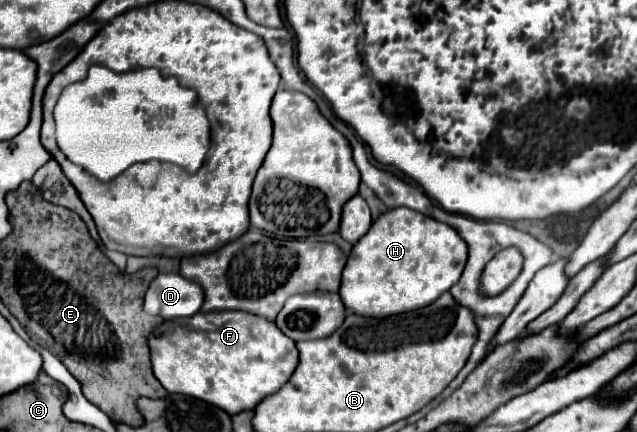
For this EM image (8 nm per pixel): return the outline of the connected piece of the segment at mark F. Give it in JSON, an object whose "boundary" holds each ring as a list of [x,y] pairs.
{"boundary":[[[245,311],[197,313],[193,319],[173,319],[173,323],[163,323],[155,331],[159,333],[153,333],[149,337],[149,347],[153,373],[159,383],[169,393],[197,397],[205,403],[221,407],[223,411],[229,411],[229,415],[255,409],[261,399],[279,391],[299,365],[299,351],[295,347],[295,341],[289,339],[275,323]]]}

